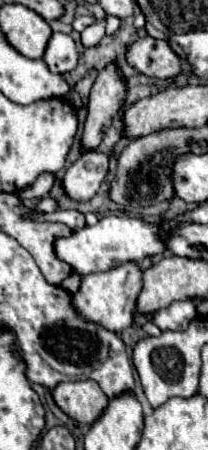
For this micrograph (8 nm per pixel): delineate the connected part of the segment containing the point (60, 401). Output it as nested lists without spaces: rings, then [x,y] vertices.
[[[91,379],[85,381],[63,381],[51,389],[57,407],[79,423],[93,423],[93,417],[105,409],[107,395]]]

